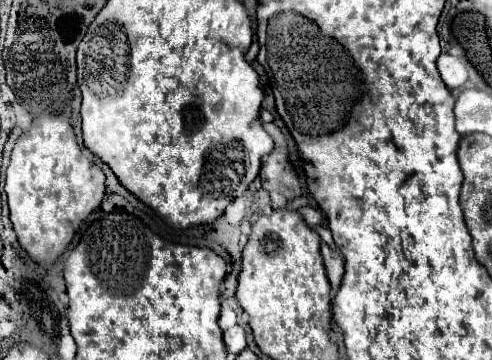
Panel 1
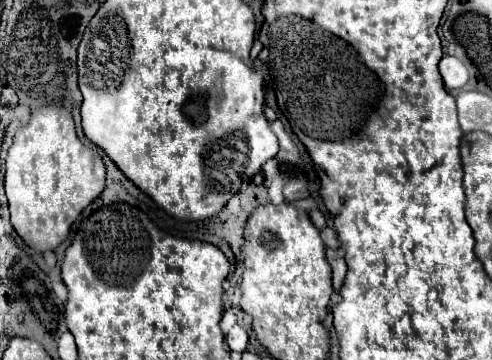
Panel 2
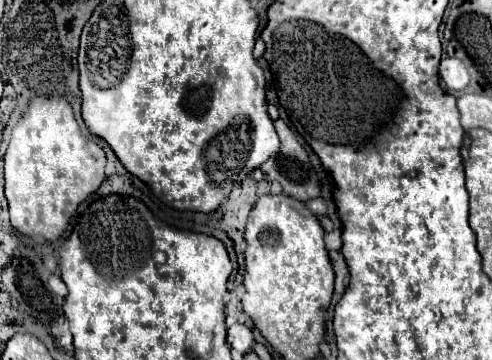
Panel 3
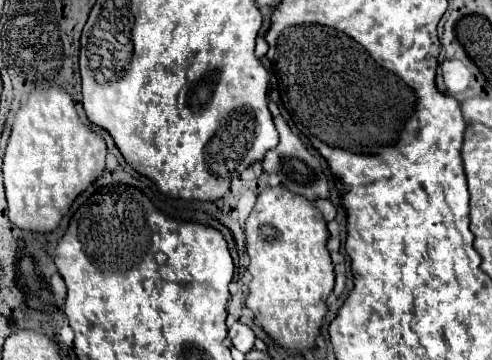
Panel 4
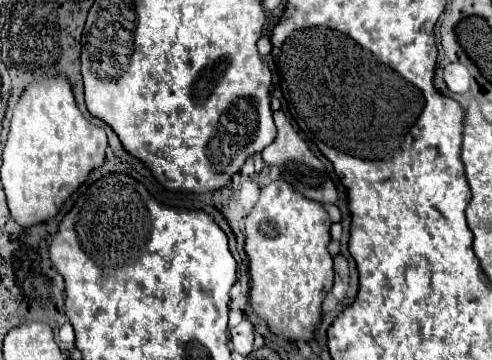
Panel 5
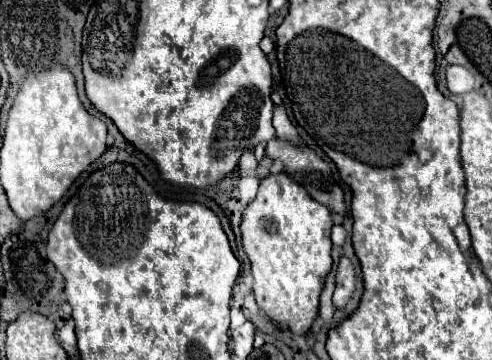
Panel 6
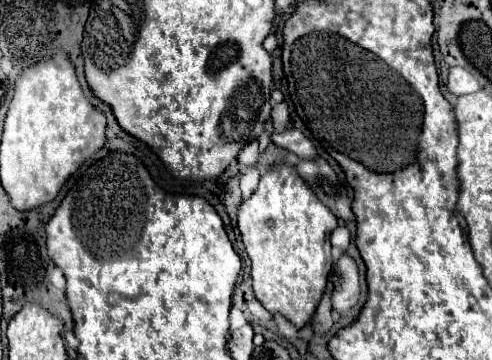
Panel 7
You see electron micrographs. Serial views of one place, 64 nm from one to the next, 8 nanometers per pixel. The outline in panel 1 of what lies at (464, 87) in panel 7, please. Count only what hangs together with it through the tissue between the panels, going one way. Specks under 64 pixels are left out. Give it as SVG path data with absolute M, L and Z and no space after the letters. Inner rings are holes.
M442 54L442 56L438 58L438 72L440 72L444 84L446 84L450 90L452 90L452 88L460 88L460 86L468 80L466 66L464 66L458 58L454 58L454 56L450 56L450 54Z

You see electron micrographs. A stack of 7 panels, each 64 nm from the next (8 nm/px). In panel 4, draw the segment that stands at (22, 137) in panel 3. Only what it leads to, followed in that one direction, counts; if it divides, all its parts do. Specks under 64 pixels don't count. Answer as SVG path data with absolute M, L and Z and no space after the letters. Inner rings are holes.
M60 86L36 88L14 116L4 154L4 186L10 222L30 232L52 232L70 204L94 182L106 162L106 142L78 118L70 94Z

